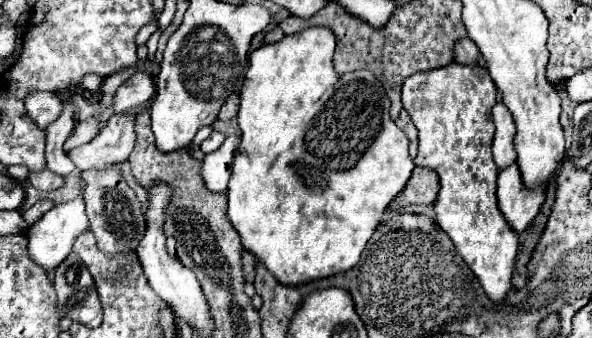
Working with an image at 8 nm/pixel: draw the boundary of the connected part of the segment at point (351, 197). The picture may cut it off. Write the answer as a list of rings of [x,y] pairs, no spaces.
[[[308,28],[304,32],[298,32],[296,36],[284,36],[276,44],[264,44],[250,54],[250,68],[244,76],[244,84],[240,90],[238,126],[242,130],[242,136],[234,150],[234,162],[232,162],[230,182],[228,182],[228,218],[236,228],[236,232],[240,234],[242,246],[248,252],[252,252],[276,276],[276,280],[280,280],[280,284],[286,284],[286,286],[306,284],[306,282],[334,276],[338,272],[346,272],[354,268],[360,260],[362,250],[366,248],[368,238],[380,224],[386,206],[402,192],[402,188],[406,186],[414,170],[414,162],[408,154],[408,138],[392,122],[388,114],[390,100],[384,92],[382,82],[368,70],[358,70],[352,74],[338,76],[332,66],[334,46],[336,46],[336,40],[332,32],[328,32],[328,28]]]

